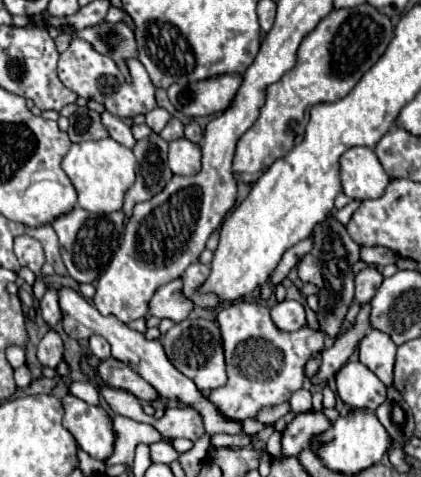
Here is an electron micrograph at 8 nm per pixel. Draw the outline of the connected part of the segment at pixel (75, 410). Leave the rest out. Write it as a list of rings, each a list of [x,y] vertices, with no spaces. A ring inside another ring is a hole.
[[[66,395],[62,397],[64,427],[74,435],[78,445],[96,459],[106,459],[112,453],[114,433],[112,419],[102,405],[88,405],[86,401]]]

